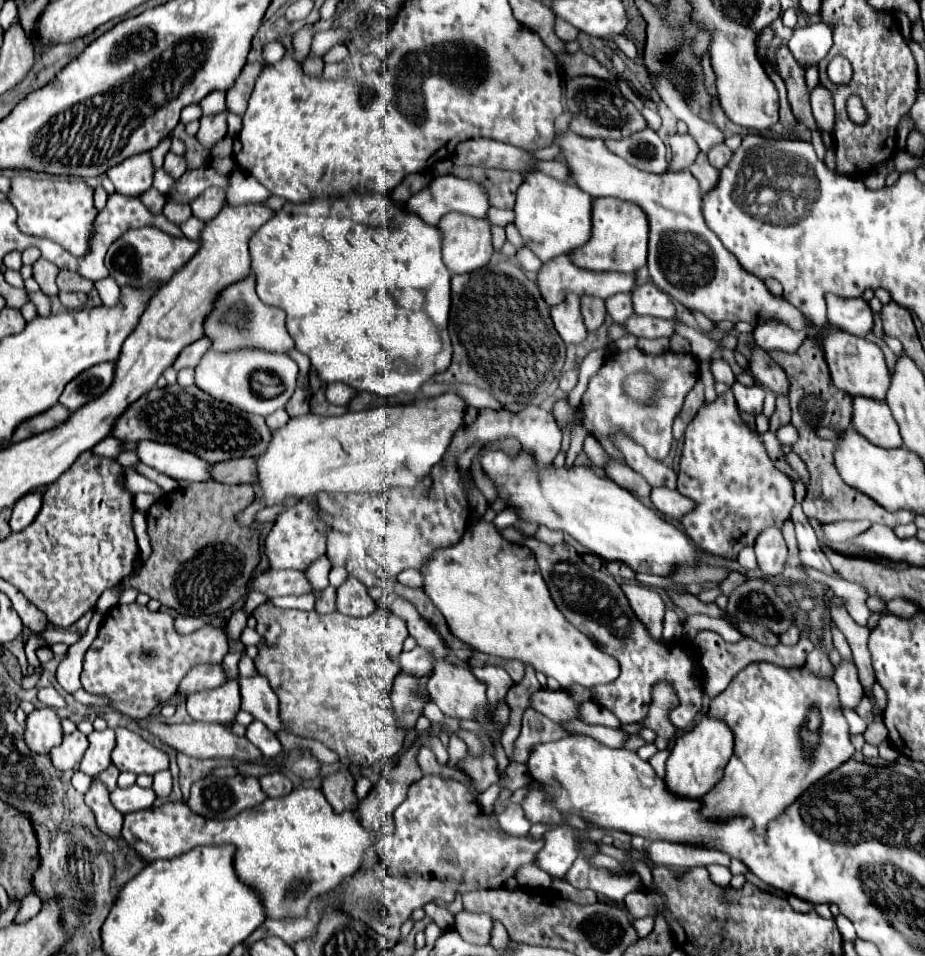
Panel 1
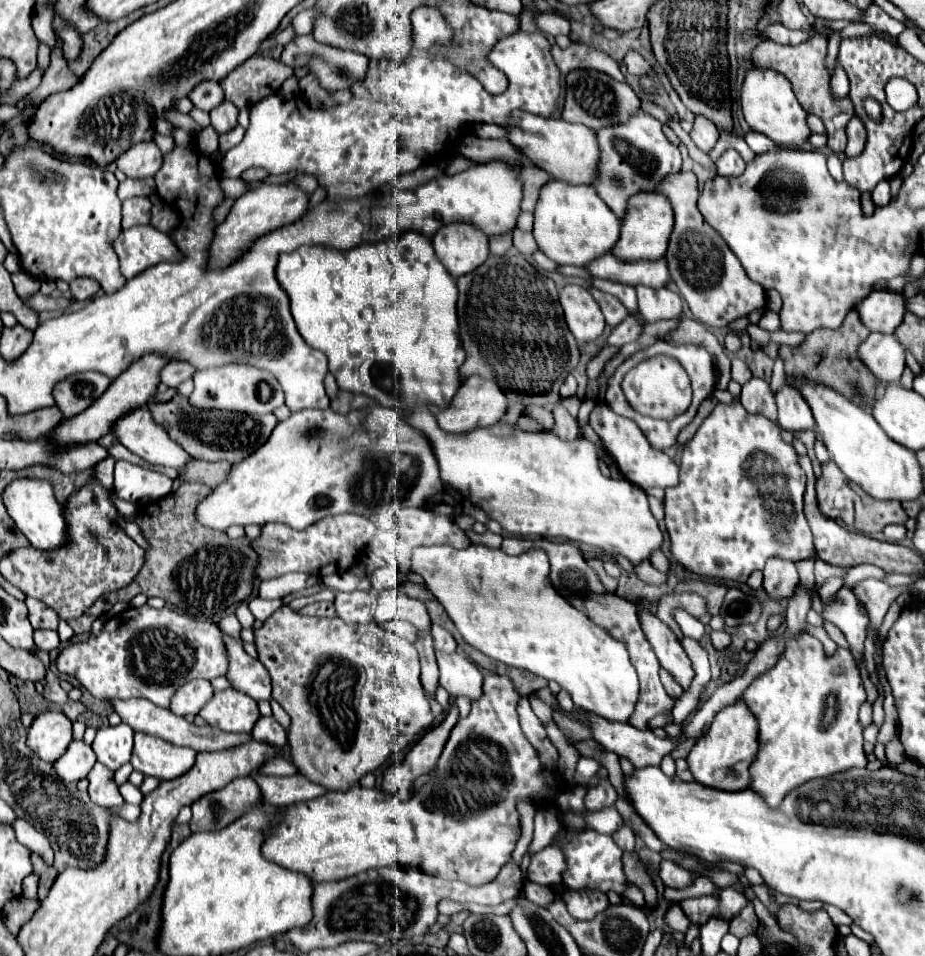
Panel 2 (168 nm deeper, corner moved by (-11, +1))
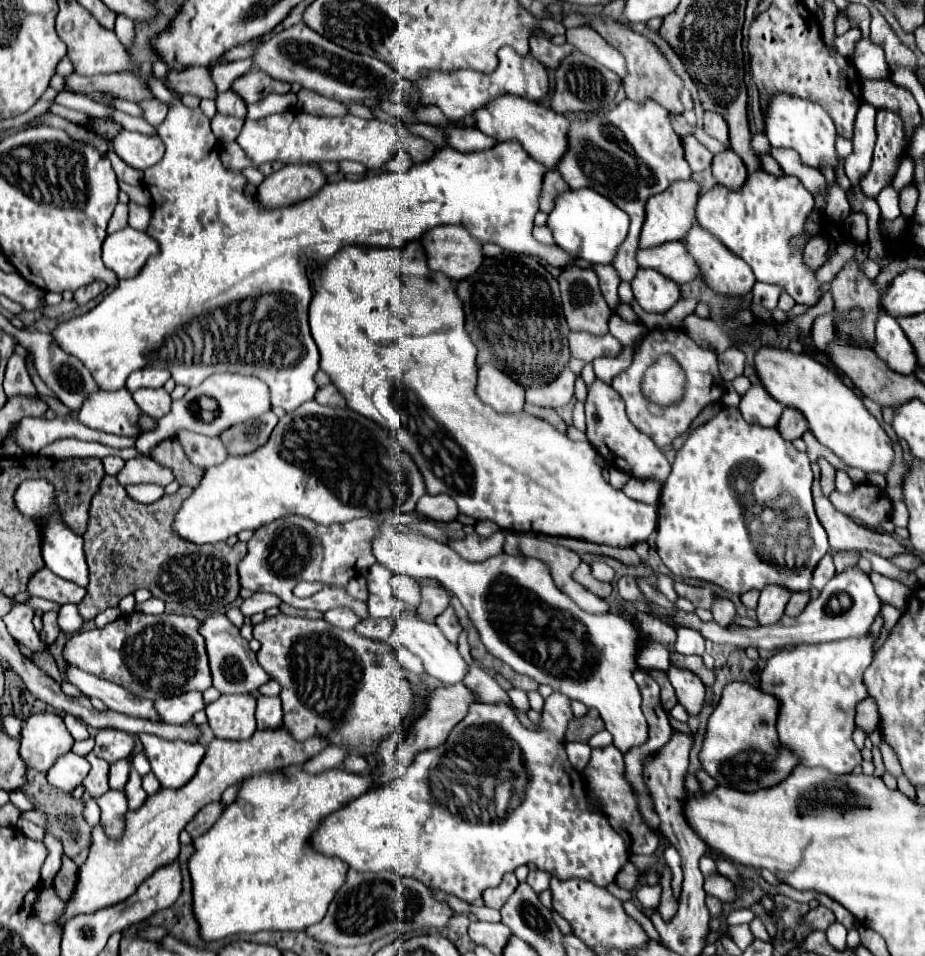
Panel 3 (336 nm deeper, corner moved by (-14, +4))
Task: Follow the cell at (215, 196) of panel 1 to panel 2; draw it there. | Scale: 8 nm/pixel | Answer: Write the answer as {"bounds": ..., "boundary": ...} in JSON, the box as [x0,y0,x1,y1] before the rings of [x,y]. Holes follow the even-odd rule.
{"bounds":[219,179,245,199],"boundary":[[[219,179],[219,185],[221,185],[221,191],[225,193],[223,199],[237,199],[245,193],[245,183],[241,179]]]}

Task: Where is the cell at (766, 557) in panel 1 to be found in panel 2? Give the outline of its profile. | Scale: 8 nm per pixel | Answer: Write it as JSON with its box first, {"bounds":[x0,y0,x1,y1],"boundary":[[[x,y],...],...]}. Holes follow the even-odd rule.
{"bounds":[763,557,799,597],"boundary":[[[771,557],[763,569],[763,587],[767,593],[775,597],[789,597],[795,593],[795,587],[799,583],[799,575],[793,561]]]}

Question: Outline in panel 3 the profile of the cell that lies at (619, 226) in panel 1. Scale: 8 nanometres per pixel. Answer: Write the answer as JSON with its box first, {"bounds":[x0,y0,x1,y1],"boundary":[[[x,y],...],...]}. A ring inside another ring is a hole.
{"bounds":[640,180,700,248],"boundary":[[[686,180],[686,182],[674,182],[670,184],[668,190],[650,198],[650,202],[646,204],[646,222],[640,234],[640,248],[654,248],[684,238],[696,222],[698,196],[700,196],[700,184],[696,184],[694,180]]]}

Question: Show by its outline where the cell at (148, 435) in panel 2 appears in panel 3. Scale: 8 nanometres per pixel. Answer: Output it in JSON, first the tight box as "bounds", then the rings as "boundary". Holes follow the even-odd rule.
{"bounds":[78,388,140,436],"boundary":[[[126,388],[116,392],[96,390],[86,396],[82,408],[78,410],[78,420],[102,432],[138,436],[140,414],[140,408],[136,406],[132,394]]]}

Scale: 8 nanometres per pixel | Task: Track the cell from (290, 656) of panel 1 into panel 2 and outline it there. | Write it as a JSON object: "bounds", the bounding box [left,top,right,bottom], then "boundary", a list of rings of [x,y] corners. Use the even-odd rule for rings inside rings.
{"bounds":[255,609,431,791],"boundary":[[[277,609],[259,629],[255,629],[259,661],[271,675],[273,699],[291,717],[289,747],[293,765],[313,783],[329,791],[347,791],[359,785],[361,777],[373,773],[393,753],[409,747],[431,723],[429,701],[419,681],[419,655],[413,643],[383,625],[347,625],[333,617],[307,617],[289,609]]]}

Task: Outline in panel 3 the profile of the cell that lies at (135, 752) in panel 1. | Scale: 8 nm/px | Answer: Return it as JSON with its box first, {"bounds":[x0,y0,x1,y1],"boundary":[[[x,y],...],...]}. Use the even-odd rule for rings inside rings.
{"bounds":[140,734,206,790],"boundary":[[[142,734],[140,740],[144,744],[146,756],[150,758],[152,772],[160,780],[162,788],[170,790],[178,790],[190,782],[206,754],[202,744],[170,742],[152,734]]]}

